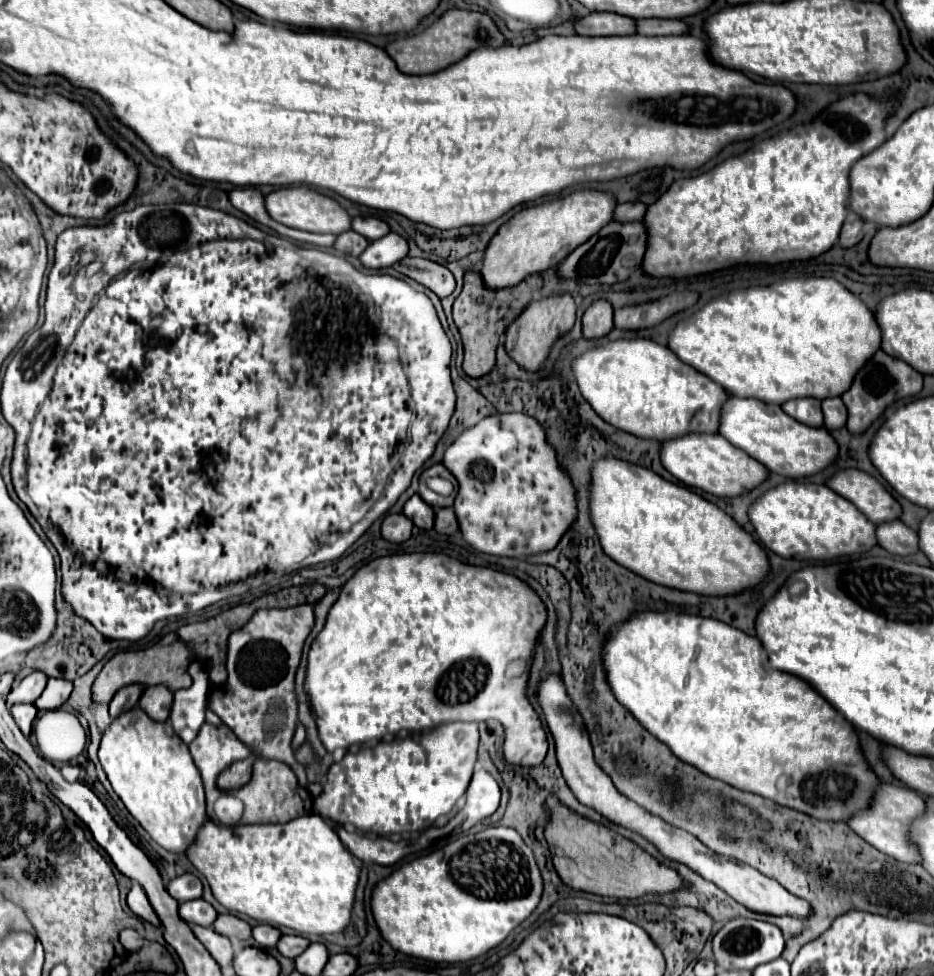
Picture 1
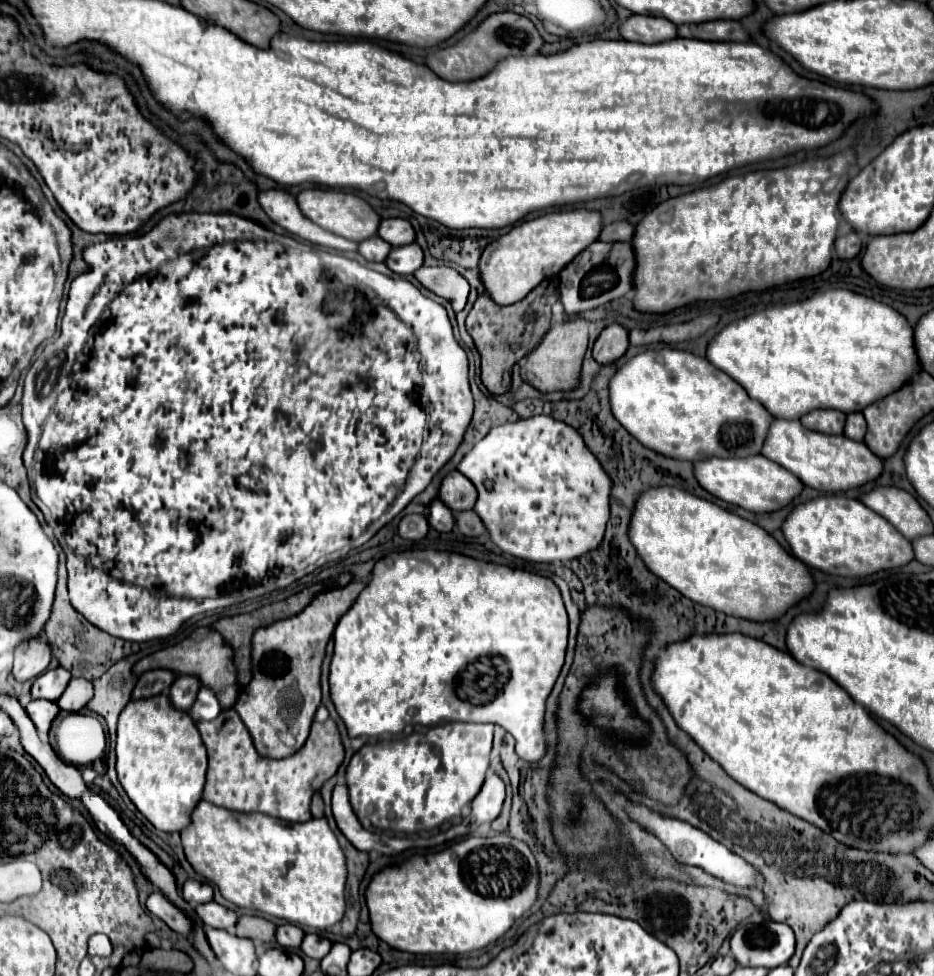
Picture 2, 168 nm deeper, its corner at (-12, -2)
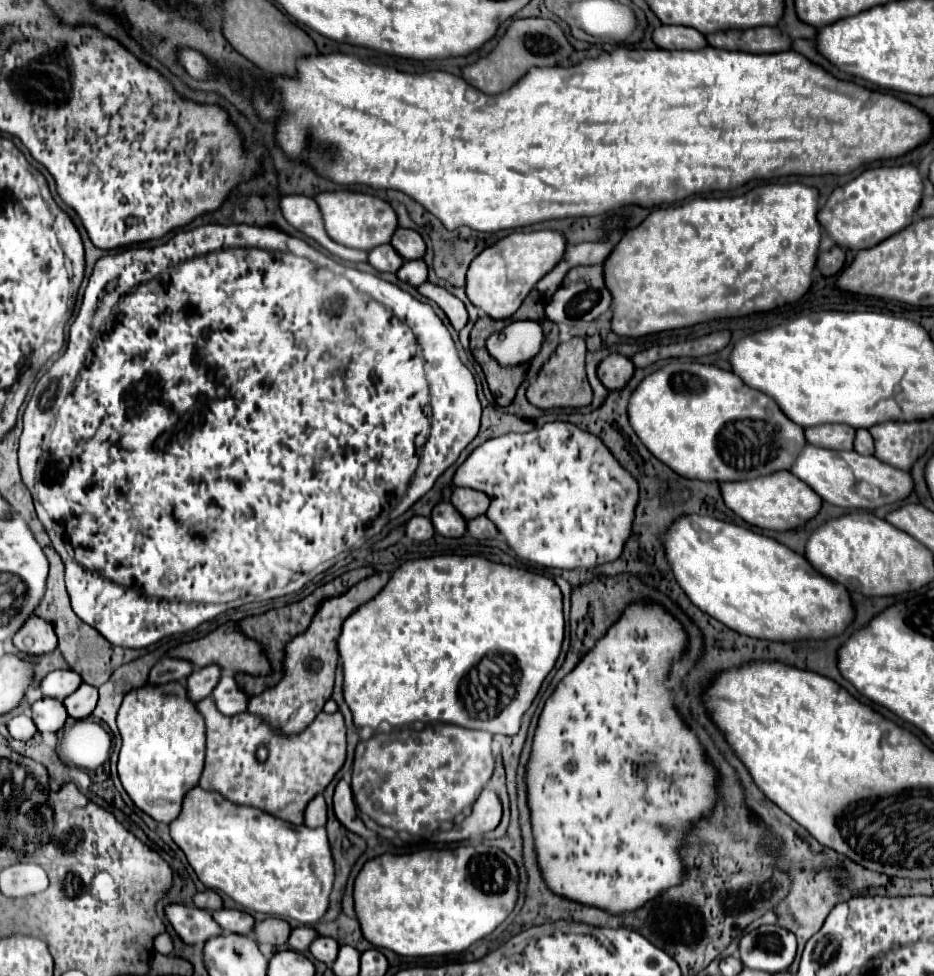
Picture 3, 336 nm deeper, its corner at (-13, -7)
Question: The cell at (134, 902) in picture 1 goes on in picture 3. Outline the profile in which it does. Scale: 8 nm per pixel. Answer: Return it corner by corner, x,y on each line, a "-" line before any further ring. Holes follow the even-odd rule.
171,904
165,908
165,914
185,944
207,942
209,938
223,934
223,928
213,920
211,912
201,908

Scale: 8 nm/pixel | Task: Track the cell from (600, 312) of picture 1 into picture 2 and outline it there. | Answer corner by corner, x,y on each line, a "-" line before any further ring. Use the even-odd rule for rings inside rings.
612,323
612,325
604,327
600,337
596,339
594,359
604,365
604,363
610,363
610,361
616,361
618,357
622,357
626,349
628,349
628,331
622,325

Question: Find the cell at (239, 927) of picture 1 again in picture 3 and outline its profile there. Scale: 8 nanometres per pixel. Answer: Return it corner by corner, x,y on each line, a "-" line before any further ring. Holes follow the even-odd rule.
267,918
263,922
257,922
253,928
253,936
259,944
271,944
271,946
283,946
291,934
291,926
287,920
281,918

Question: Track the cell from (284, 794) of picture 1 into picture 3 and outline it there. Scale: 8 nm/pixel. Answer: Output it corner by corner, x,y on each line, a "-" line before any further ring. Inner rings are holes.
211,696
199,700
197,710
205,716
207,724
207,758
199,786
215,790
235,804
261,808
285,822
303,824
307,802
327,788
345,762
345,720
341,712
319,712
307,730
287,738
287,734
273,732
255,714
219,714
-
261,744
269,748
265,762
257,762
255,758
255,750

